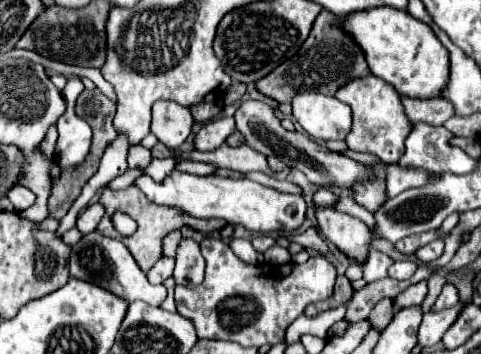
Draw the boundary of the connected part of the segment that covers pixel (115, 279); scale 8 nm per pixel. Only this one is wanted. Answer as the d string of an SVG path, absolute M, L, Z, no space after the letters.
M96 231L84 235L76 245L72 245L72 253L70 253L70 275L88 283L94 283L110 293L114 293L116 297L132 303L132 301L146 301L148 305L162 305L166 299L166 287L164 285L152 285L146 277L146 273L138 267L138 263L134 261L134 257L130 255L130 251L118 241L118 239L110 239L104 237Z

